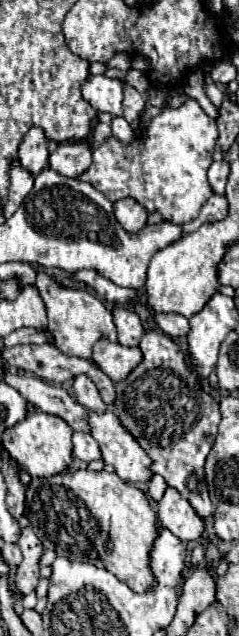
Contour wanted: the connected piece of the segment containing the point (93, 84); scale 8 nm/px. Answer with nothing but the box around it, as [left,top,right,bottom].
[81,75,123,117]

